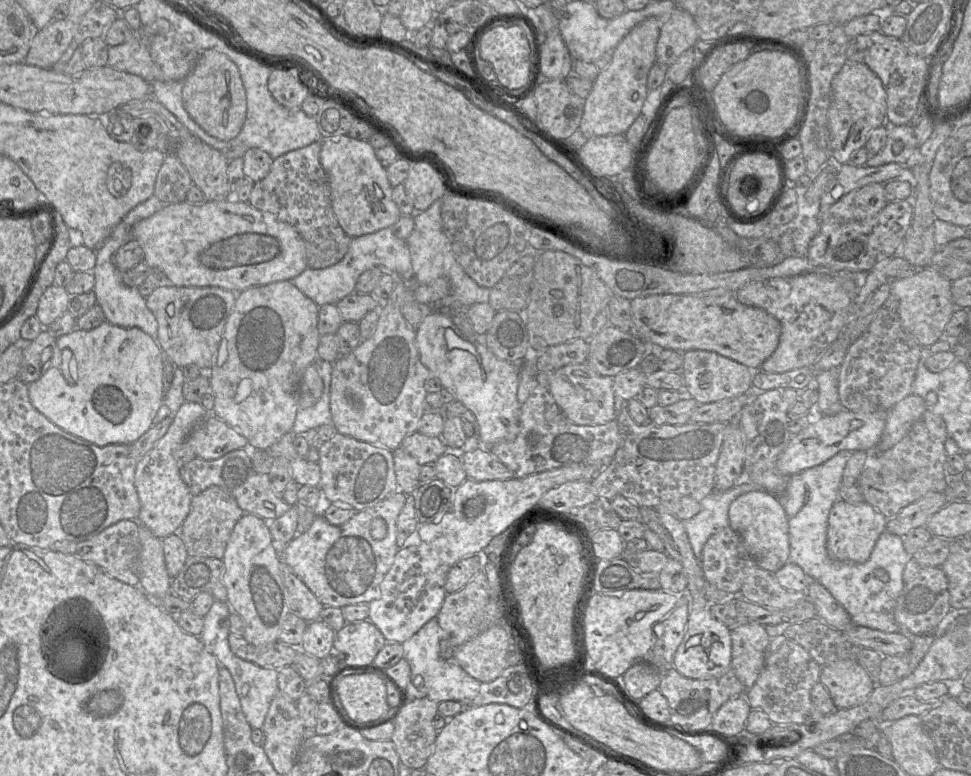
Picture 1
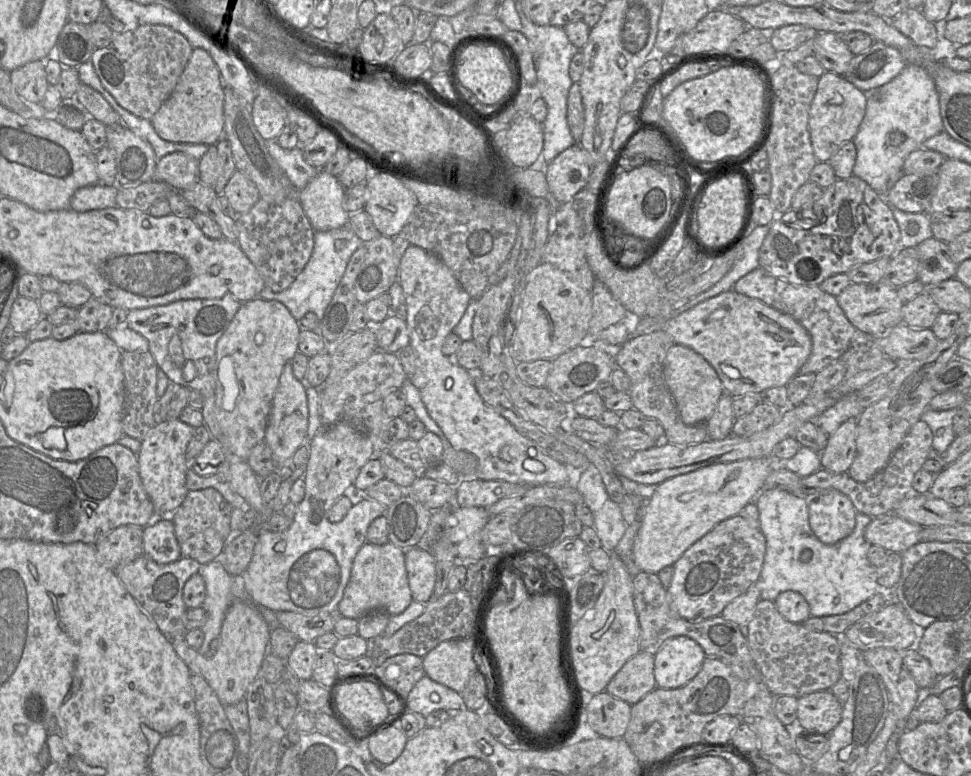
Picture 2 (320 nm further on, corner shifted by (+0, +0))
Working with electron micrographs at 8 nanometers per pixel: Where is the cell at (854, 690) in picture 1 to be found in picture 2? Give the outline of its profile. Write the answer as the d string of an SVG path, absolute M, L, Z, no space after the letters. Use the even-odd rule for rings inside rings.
M830 690L798 698L796 728L828 735L840 722L843 705Z

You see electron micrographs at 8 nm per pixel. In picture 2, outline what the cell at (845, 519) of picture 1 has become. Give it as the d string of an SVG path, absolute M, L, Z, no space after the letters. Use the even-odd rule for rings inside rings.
M815 493L807 498L807 505L810 528L820 542L834 545L853 532L858 512L843 493Z

